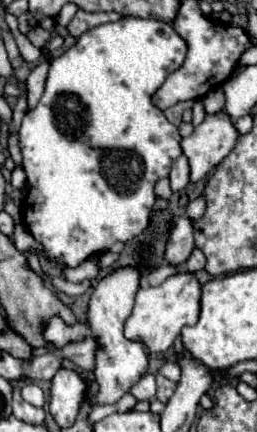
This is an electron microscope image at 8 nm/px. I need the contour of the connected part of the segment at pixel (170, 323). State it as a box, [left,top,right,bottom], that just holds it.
[125,273,201,353]

